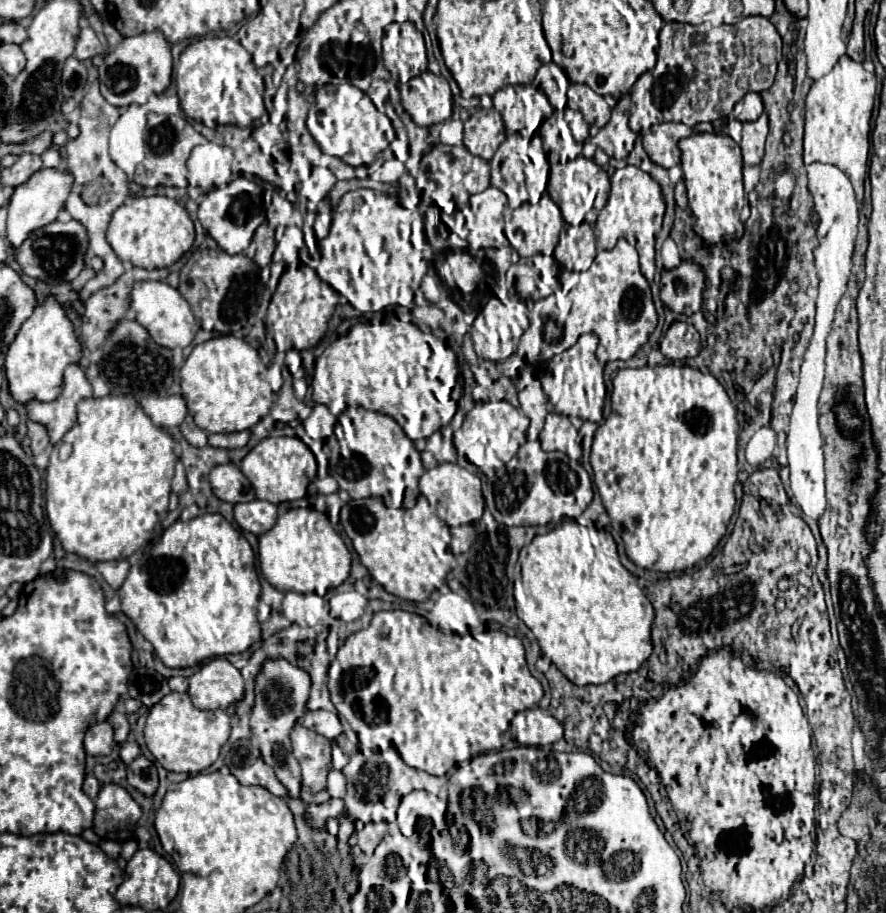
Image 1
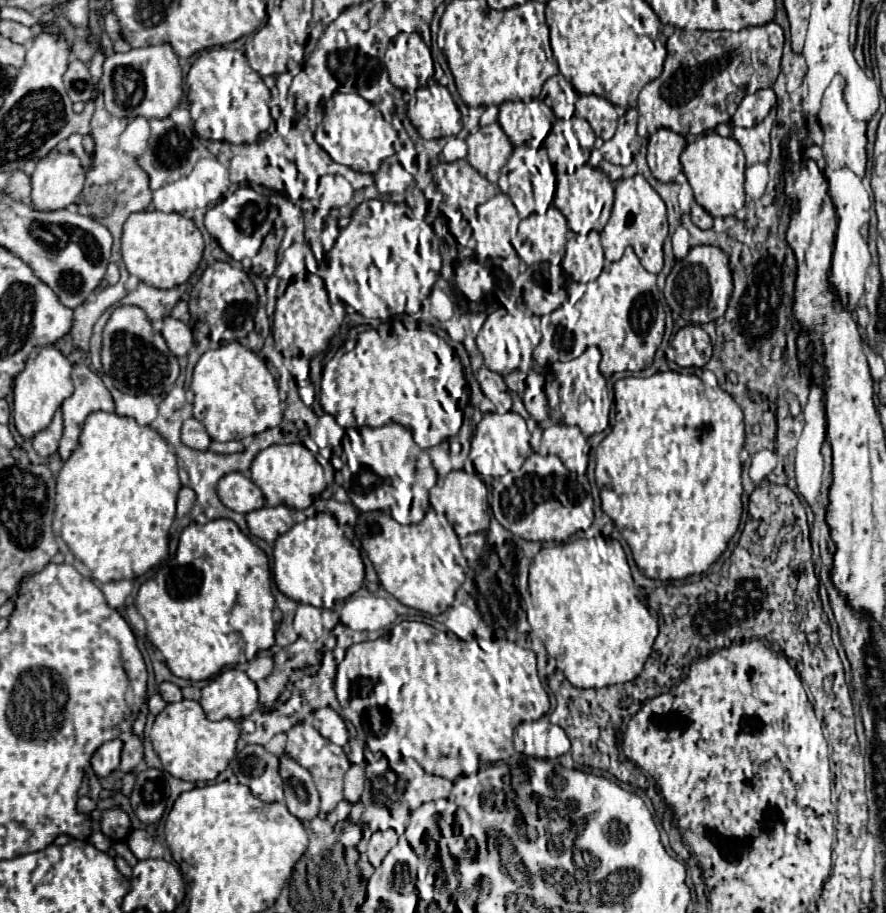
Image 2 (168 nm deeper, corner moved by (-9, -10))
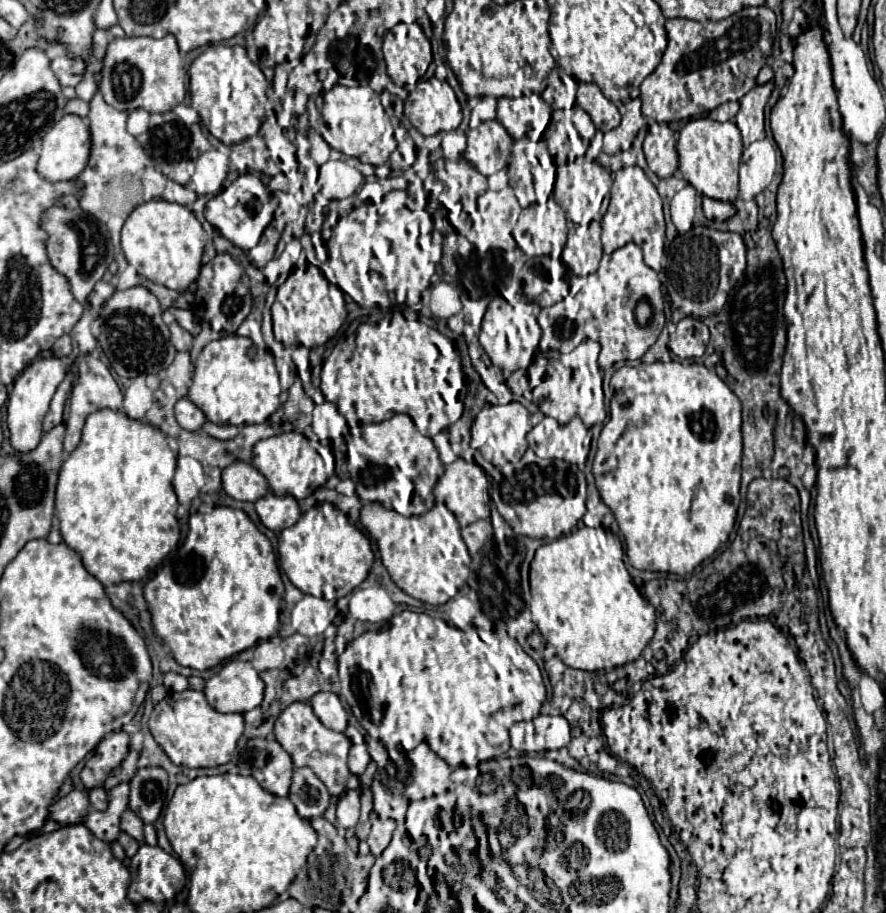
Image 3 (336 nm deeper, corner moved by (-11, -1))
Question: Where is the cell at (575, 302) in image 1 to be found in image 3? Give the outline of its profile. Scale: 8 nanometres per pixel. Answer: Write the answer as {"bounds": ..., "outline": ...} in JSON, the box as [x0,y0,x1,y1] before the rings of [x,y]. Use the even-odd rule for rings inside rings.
{"bounds":[549,243,665,369],"outline":[[[627,243],[625,247],[613,251],[611,255],[603,255],[599,269],[589,277],[573,275],[569,280],[568,296],[549,307],[549,350],[558,349],[561,353],[568,353],[575,347],[573,345],[575,334],[568,339],[557,338],[553,328],[559,318],[567,318],[577,323],[583,329],[585,339],[601,343],[601,353],[599,353],[601,369],[609,369],[619,361],[641,359],[649,351],[649,347],[657,341],[665,325],[659,275],[649,265],[643,263],[641,249],[635,243]],[[641,299],[647,299],[653,309],[653,317],[647,321],[647,325],[639,325],[635,317],[635,307]],[[575,315],[577,319],[573,321]]]}

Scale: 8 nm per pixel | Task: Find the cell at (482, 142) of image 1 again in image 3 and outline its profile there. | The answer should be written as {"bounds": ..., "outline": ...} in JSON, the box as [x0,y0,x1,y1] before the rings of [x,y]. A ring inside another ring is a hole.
{"bounds":[465,121,513,175],"outline":[[[485,121],[467,131],[465,159],[483,175],[493,175],[507,167],[513,139],[499,121]]]}

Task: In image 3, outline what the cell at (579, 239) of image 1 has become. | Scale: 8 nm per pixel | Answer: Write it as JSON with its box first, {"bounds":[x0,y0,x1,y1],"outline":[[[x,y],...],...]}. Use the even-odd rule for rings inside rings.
{"bounds":[563,222,603,275],"outline":[[[591,222],[589,225],[575,225],[569,231],[569,239],[563,251],[563,263],[575,275],[595,273],[603,255],[601,245],[601,225]]]}

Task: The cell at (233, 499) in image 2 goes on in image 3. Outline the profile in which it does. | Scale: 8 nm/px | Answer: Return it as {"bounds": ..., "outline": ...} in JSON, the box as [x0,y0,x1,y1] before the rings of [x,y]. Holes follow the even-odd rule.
{"bounds":[223,461,269,501],"outline":[[[237,461],[223,471],[223,491],[237,501],[257,501],[269,491],[269,485],[251,463]]]}

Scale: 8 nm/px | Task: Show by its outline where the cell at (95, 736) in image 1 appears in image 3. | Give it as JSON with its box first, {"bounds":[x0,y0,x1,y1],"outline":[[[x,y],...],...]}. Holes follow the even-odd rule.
{"bounds":[81,731,129,789],"outline":[[[125,731],[109,733],[93,751],[91,759],[85,763],[81,771],[81,781],[87,789],[103,787],[107,773],[117,767],[129,751],[129,735]]]}

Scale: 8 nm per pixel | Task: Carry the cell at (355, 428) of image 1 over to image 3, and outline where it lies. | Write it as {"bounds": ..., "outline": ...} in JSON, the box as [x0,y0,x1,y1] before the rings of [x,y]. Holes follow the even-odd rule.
{"bounds":[345,415,417,515],"outline":[[[393,415],[385,423],[370,423],[350,429],[345,437],[349,477],[363,501],[377,501],[401,515],[411,515],[411,495],[417,459],[417,427],[409,415]]]}

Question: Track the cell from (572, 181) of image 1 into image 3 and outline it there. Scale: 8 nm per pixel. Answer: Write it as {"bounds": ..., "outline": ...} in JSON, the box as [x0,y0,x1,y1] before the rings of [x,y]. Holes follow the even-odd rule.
{"bounds":[552,156,613,225],"outline":[[[585,156],[575,161],[567,161],[565,165],[557,166],[556,181],[552,195],[556,202],[569,211],[569,219],[575,225],[589,225],[592,221],[601,221],[609,205],[609,192],[613,177],[605,167],[597,161],[589,161]],[[563,179],[567,187],[563,185]]]}

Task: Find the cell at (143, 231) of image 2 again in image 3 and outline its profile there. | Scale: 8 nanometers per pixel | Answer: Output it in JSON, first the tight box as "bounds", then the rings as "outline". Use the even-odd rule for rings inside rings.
{"bounds":[121,199,205,291],"outline":[[[155,199],[139,205],[127,217],[121,231],[121,245],[129,265],[133,265],[141,277],[175,291],[185,291],[189,283],[199,277],[205,231],[187,207]]]}

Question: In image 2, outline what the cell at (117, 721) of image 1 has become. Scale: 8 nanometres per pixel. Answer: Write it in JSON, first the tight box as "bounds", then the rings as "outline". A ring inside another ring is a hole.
{"bounds":[119,734,143,772],"outline":[[[129,734],[129,738],[123,744],[123,752],[121,752],[121,766],[119,772],[133,772],[135,766],[143,760],[143,744],[135,734]]]}

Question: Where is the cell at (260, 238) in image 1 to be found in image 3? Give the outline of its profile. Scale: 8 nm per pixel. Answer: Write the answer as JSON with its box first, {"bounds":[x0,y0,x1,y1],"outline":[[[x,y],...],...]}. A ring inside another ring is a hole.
{"bounds":[247,225,279,269],"outline":[[[269,225],[265,231],[263,231],[263,237],[259,241],[257,247],[253,247],[247,255],[249,255],[249,261],[251,265],[255,265],[257,269],[263,269],[275,255],[275,249],[277,249],[277,243],[279,243],[279,231]]]}

